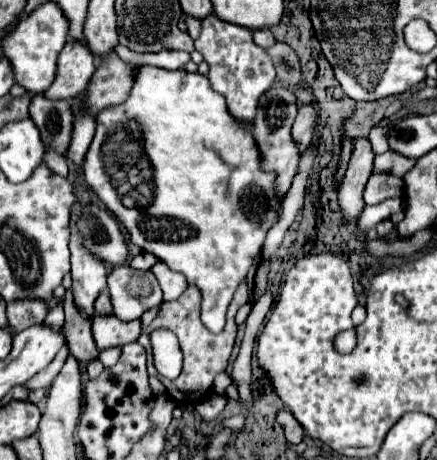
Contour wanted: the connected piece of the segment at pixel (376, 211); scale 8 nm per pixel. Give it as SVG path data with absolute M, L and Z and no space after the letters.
M387 198L379 204L373 206L365 206L361 216L359 216L359 228L361 230L371 230L375 224L379 224L381 220L387 220L391 214L403 210L403 200L401 198Z

